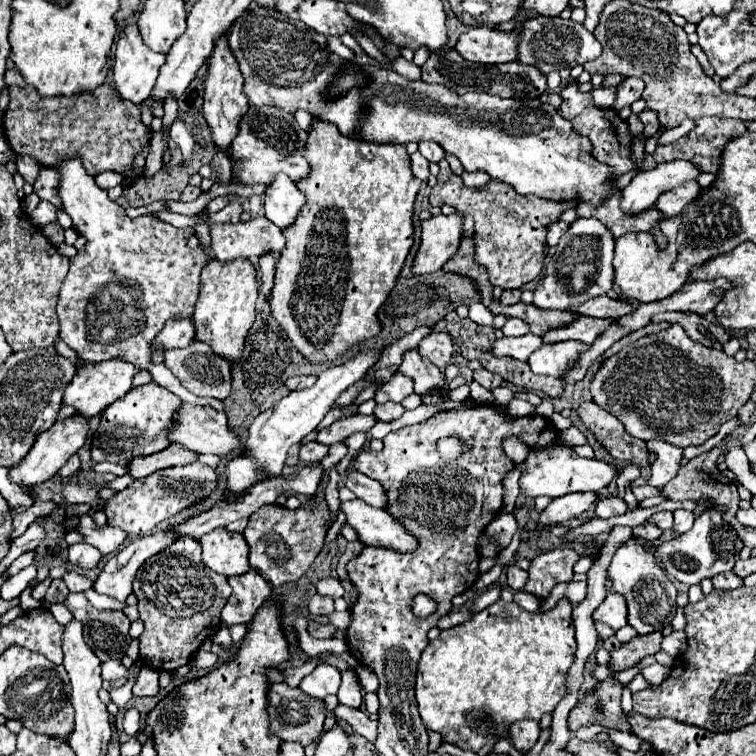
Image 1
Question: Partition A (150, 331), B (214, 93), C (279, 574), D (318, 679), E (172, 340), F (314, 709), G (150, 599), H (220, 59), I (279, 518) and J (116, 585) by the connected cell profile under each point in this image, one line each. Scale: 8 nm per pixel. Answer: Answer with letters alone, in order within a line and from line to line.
A
B H
C I
D
E
F
G
J

